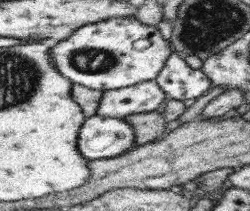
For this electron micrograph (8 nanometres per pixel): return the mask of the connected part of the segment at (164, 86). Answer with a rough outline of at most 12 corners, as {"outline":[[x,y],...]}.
{"outline":[[172,50],[155,84],[171,100],[193,101],[212,84]]}

